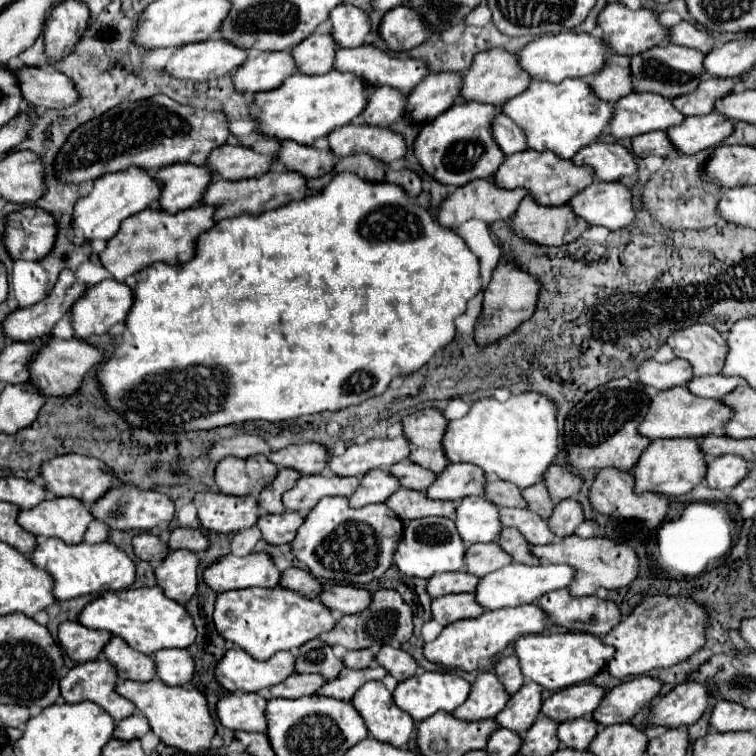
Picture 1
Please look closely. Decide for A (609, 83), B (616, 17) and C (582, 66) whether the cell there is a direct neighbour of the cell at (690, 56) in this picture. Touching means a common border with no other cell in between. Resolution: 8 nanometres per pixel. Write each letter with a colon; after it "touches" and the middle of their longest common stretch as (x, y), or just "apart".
A: touches (630, 75)
B: touches (649, 48)
C: apart

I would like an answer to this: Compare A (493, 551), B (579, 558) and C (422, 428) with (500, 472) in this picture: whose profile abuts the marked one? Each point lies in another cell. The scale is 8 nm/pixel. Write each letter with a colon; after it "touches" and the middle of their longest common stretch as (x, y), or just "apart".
A: apart
B: apart
C: touches (442, 443)

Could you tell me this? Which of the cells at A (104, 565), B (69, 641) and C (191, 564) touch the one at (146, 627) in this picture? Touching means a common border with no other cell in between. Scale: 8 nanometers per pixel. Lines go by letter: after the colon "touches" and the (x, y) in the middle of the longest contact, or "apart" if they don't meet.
A: touches (111, 590)
B: touches (95, 629)
C: touches (167, 596)

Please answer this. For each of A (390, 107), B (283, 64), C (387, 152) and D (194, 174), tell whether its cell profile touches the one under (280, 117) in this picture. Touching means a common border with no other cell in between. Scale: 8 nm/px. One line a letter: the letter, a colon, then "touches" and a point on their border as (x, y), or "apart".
A: touches (367, 101)
B: touches (276, 87)
C: touches (338, 127)
D: apart

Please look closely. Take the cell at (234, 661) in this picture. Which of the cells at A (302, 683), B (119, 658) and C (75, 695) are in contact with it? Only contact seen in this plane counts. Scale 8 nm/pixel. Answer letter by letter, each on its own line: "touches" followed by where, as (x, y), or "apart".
A: touches (279, 682)
B: apart
C: apart

